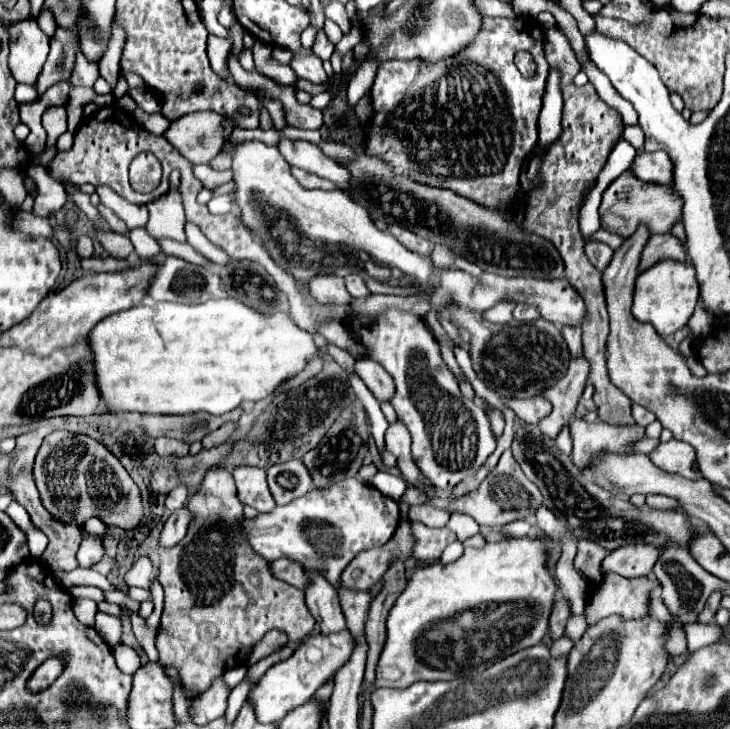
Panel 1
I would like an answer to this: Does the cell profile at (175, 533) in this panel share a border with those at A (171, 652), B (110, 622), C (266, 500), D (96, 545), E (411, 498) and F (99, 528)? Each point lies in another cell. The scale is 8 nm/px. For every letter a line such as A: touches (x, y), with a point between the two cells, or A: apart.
A: touches (186, 531)
B: apart
C: apart
D: apart
E: apart
F: apart

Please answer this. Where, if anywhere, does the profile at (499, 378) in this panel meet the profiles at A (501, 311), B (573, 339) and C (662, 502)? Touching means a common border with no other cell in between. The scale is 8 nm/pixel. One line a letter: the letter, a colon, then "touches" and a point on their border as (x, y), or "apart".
A: touches (493, 322)
B: touches (565, 342)
C: apart

